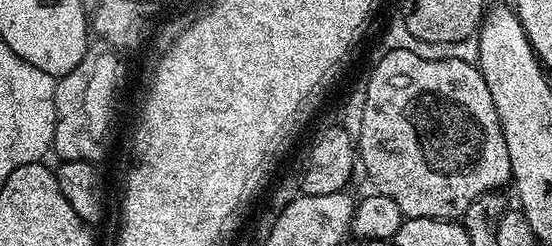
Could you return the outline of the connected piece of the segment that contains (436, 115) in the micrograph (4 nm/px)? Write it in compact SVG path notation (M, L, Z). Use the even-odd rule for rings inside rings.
M396 48L379 56L380 60L372 67L368 81L363 84L366 91L365 105L359 108L360 139L358 135L358 159L362 164L362 171L368 174L368 179L373 183L379 194L390 197L394 205L398 205L401 216L405 220L410 218L434 218L446 220L459 220L467 206L474 202L480 194L503 188L512 178L510 157L506 153L506 137L502 137L502 125L498 121L498 109L494 109L494 97L490 97L490 89L486 89L486 81L482 77L479 66L460 60L423 60L415 53L410 53L404 48Z

